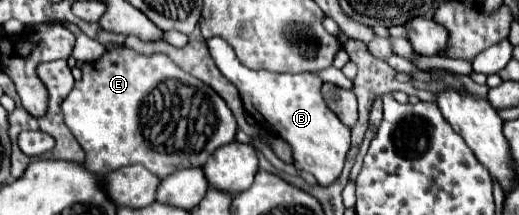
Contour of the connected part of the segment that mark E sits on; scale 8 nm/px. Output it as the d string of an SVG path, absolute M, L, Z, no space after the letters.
M115 47L97 61L83 63L83 77L75 81L73 91L63 101L63 115L69 131L85 151L85 165L91 173L107 175L131 163L143 163L157 177L167 177L181 167L203 167L207 157L221 145L235 141L237 121L227 103L203 81L179 69L167 55L141 55L133 49Z

